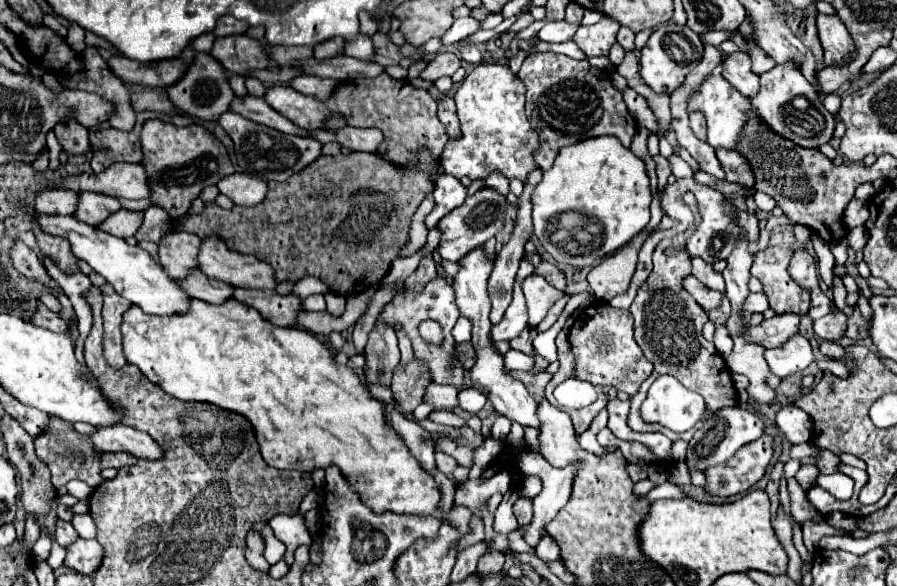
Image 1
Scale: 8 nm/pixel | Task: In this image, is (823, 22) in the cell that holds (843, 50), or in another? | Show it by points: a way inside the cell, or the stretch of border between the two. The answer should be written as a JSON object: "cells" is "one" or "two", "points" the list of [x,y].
{"cells":"one","points":[[835,30]]}

